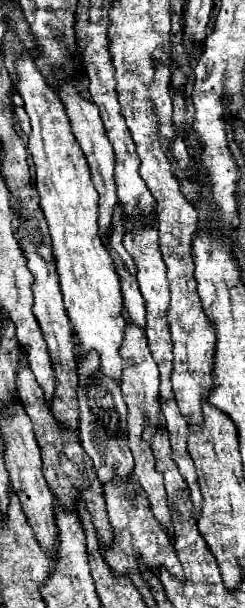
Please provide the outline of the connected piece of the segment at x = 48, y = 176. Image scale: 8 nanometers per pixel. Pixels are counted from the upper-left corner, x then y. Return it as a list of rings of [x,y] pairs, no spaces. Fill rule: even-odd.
[[[28,52],[20,54],[16,58],[16,72],[16,92],[22,96],[24,110],[32,124],[32,132],[28,136],[28,152],[36,168],[40,206],[50,226],[52,252],[60,274],[66,314],[84,350],[98,350],[102,374],[114,378],[120,384],[122,370],[132,362],[120,358],[118,352],[124,340],[122,292],[114,262],[98,234],[98,192],[90,180],[86,156],[70,130],[70,120],[66,116],[64,104],[60,102],[58,94],[48,88],[44,76],[40,76],[40,70],[36,70],[34,56]]]

